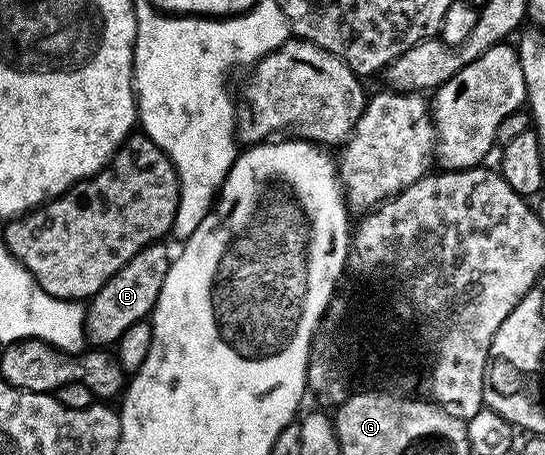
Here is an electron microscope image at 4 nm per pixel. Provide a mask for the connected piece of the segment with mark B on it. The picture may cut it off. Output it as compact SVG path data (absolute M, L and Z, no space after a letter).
M163 241L152 242L142 252L138 252L92 298L87 299L84 312L84 337L93 347L112 348L116 341L130 328L130 324L145 321L151 315L158 300L158 292L162 292L162 284L166 284L166 272L170 272L173 255L168 254Z

